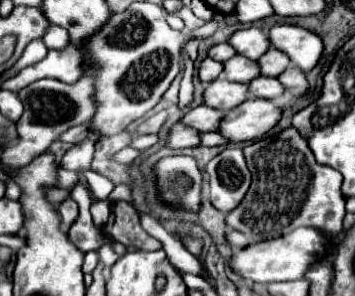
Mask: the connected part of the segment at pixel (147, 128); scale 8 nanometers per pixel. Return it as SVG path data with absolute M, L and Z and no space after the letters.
M162 110L162 112L146 118L144 122L140 122L140 126L136 128L136 132L138 132L138 134L156 134L156 132L162 128L166 116L168 116L168 110Z

